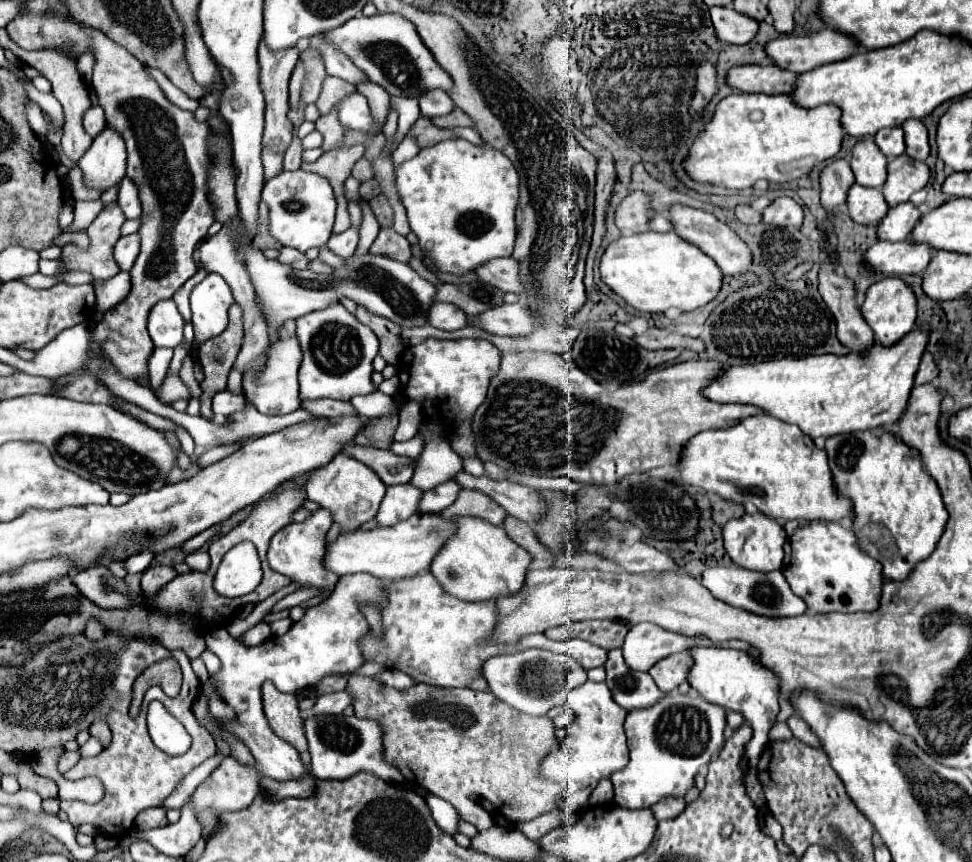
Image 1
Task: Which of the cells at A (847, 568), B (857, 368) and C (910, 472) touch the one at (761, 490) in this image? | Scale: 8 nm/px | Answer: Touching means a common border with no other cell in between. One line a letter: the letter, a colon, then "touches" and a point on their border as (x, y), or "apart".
A: touches (810, 520)
B: touches (788, 424)
C: touches (835, 486)

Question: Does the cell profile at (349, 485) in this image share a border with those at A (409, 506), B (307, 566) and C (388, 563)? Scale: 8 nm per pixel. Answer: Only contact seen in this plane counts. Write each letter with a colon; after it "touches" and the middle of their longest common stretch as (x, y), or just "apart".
A: touches (381, 501)
B: touches (329, 511)
C: touches (349, 532)

